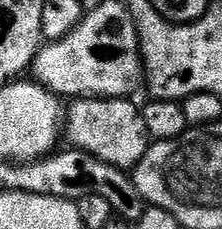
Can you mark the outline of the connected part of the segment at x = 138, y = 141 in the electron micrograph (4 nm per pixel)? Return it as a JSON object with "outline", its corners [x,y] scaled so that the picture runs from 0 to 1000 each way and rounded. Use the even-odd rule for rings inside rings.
{"outline":[[[410,419],[401,428],[351,428],[311,459],[306,485],[288,507],[288,576],[338,651],[360,664],[392,664],[505,725],[554,742],[599,742],[613,721],[649,690],[649,672],[676,651],[680,603],[658,581],[649,515],[640,511],[640,472],[604,459],[599,432],[563,437],[482,437],[468,419]]]}

